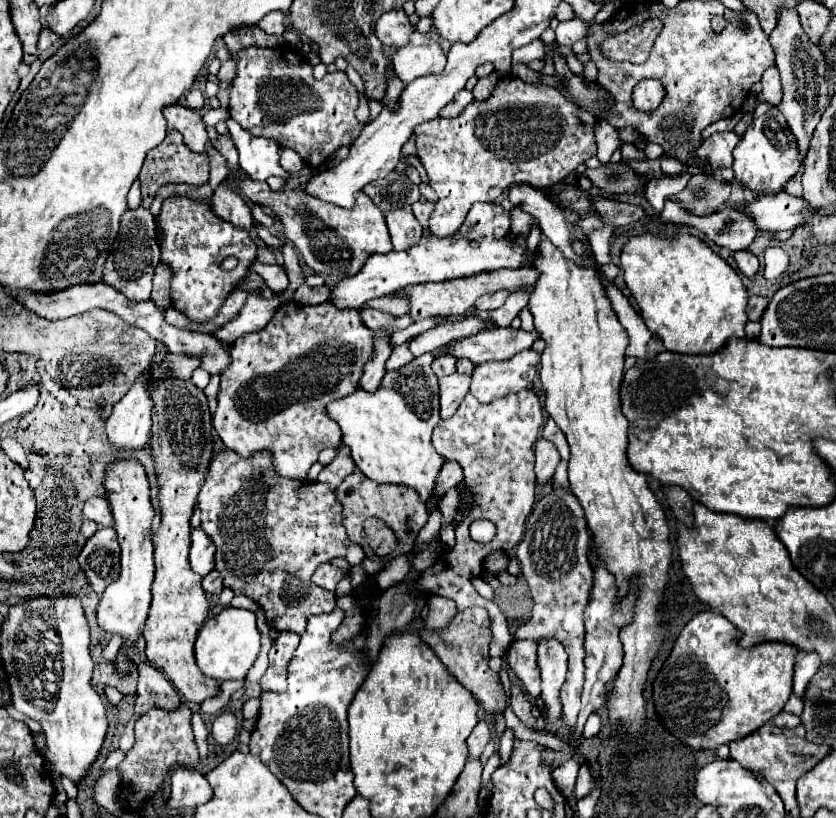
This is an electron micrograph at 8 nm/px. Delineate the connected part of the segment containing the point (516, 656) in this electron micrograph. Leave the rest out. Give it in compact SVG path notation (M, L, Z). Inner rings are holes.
M514 641L510 645L510 649L506 651L506 659L508 659L510 669L514 671L514 675L522 683L524 693L528 693L530 697L540 695L540 669L538 669L538 651L536 651L536 647L538 647L536 641Z

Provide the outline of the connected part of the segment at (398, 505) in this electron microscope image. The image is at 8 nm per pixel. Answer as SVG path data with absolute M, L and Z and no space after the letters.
M354 471L352 475L348 475L342 485L336 489L336 497L342 503L344 511L344 527L348 531L350 541L362 545L362 523L368 517L380 517L398 537L398 551L402 553L410 553L414 549L416 537L420 533L420 529L426 525L430 513L426 511L426 505L420 501L418 493L410 487L402 487L402 485L380 485L376 481L370 481L366 475L362 475L360 471Z

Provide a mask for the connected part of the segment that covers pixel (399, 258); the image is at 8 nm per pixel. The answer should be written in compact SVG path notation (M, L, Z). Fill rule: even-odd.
M432 201L414 203L412 211L416 219L422 221L422 227L424 227L424 235L420 243L406 251L390 251L384 255L374 255L366 261L366 265L360 269L358 275L346 277L334 283L330 287L330 303L336 309L360 309L370 299L390 295L396 289L404 289L408 285L470 277L470 275L500 269L500 267L518 269L526 259L526 243L514 245L504 241L504 235L508 235L508 213L498 203L472 205L462 229L452 237L442 237L442 239L434 237L428 231L428 217L434 211Z

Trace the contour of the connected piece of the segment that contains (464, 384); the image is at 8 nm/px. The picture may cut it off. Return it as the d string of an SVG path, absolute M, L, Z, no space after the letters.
M454 373L448 377L440 377L438 385L440 385L440 417L450 419L456 413L464 395L468 393L470 375Z

